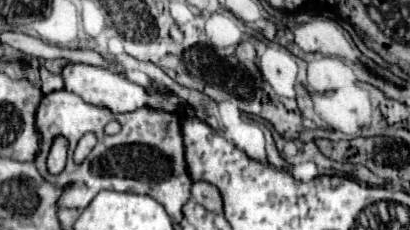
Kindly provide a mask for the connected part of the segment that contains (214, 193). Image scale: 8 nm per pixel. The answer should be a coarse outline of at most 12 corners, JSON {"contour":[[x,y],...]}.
{"contour":[[194,182],[192,200],[218,214],[222,196],[208,182]]}

